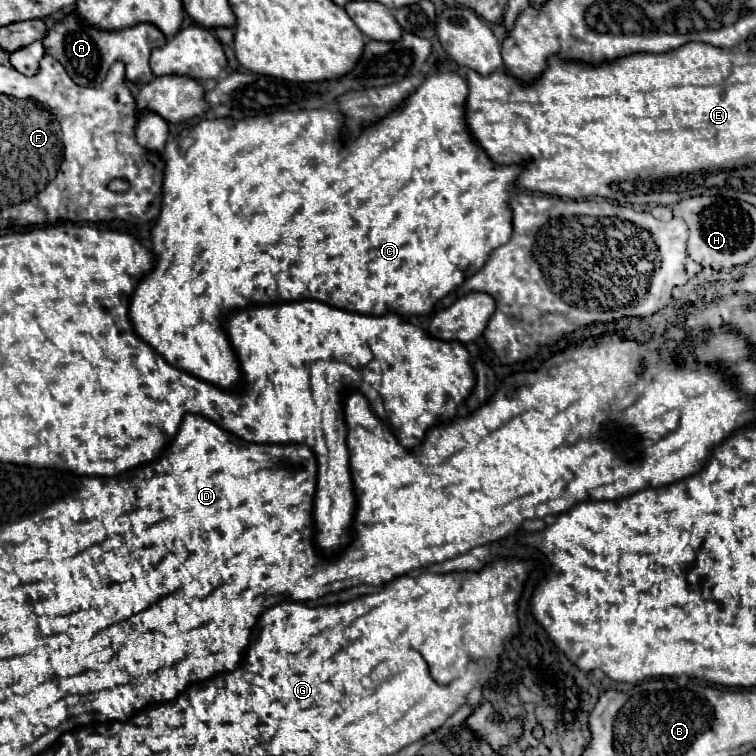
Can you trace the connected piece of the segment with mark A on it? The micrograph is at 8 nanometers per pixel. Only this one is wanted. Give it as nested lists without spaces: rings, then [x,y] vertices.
[[[67,14],[43,38],[45,52],[59,60],[67,74],[73,78],[73,82],[81,86],[101,84],[105,80],[107,70],[117,60],[125,64],[125,78],[129,82],[133,84],[149,82],[153,78],[153,72],[149,68],[149,54],[153,48],[161,48],[161,44],[165,44],[165,36],[151,24],[137,24],[133,28],[125,28],[119,32],[103,32],[91,26],[83,28],[83,24],[73,14]]]

